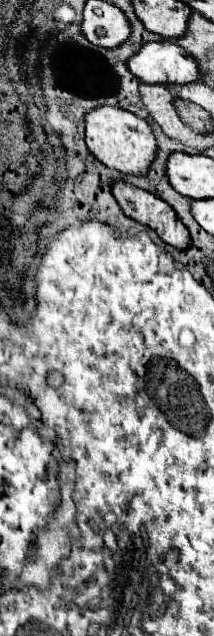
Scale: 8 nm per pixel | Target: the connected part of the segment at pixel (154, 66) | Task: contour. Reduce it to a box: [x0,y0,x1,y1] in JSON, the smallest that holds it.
[128,40,198,84]

